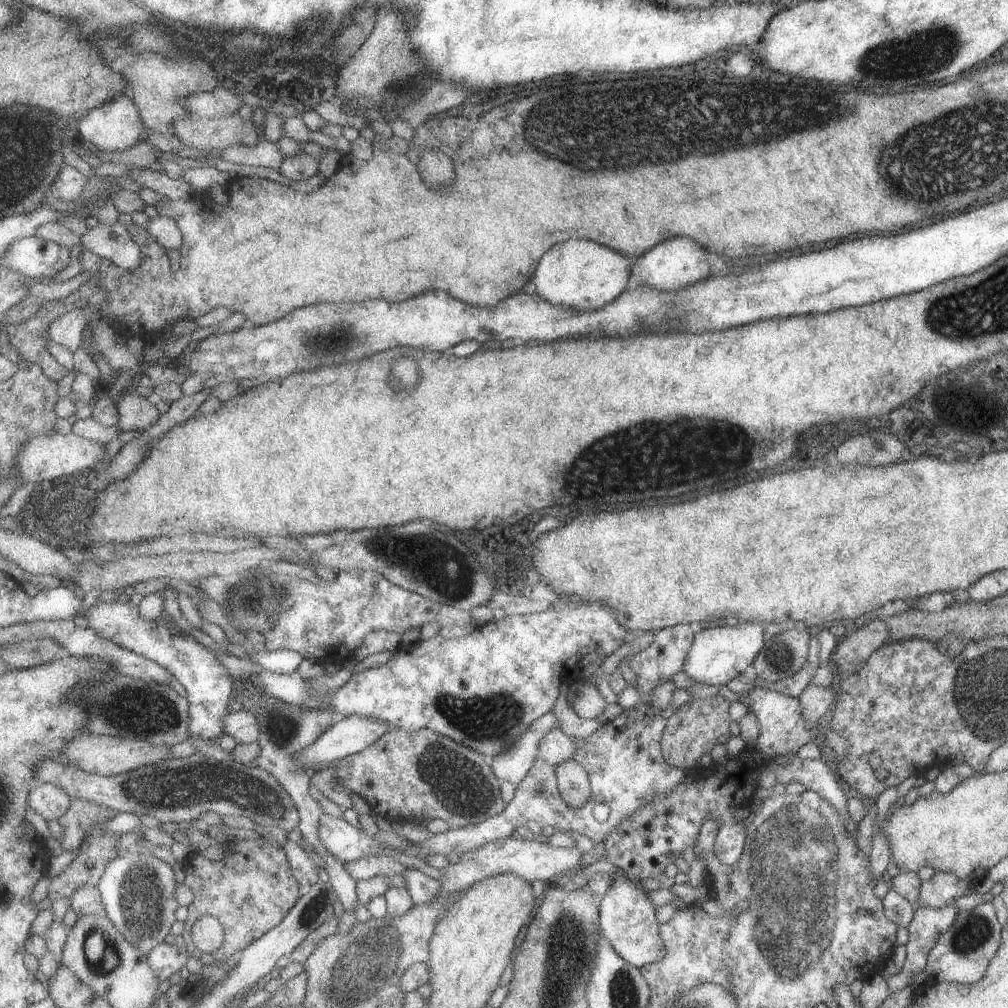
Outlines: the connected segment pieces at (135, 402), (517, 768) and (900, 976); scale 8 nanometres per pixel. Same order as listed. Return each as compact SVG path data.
M123 392L117 404L121 413L121 420L117 426L123 431L146 431L162 418L161 410L155 406L155 399L145 398L136 392Z
M551 711L540 716L515 742L491 758L495 774L502 781L519 784L531 772L533 764L541 758L540 742L547 733L559 728L558 716Z
M949 904L944 907L939 907L932 909L929 907L917 908L912 914L911 922L906 926L908 932L908 941L904 945L906 950L906 955L904 957L904 963L902 964L901 971L893 977L892 982L887 982L888 994L899 991L908 984L908 978L917 971L923 971L927 960L927 955L929 949L934 946L935 941L940 937L942 932L945 932L949 926L952 925L953 919L955 918L955 913L959 909Z

